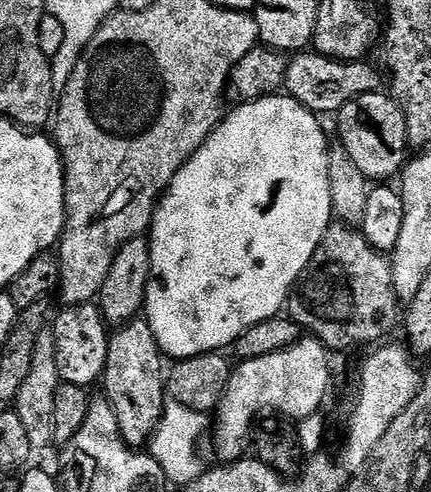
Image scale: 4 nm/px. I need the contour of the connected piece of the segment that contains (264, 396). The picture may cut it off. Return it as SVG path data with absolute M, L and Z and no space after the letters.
M311 336L301 337L300 341L282 352L273 352L270 356L258 356L258 360L243 360L231 371L229 382L214 410L216 431L212 442L216 445L216 454L221 463L236 462L249 453L254 423L267 412L272 416L283 416L288 420L303 420L311 414L321 413L320 405L328 394L328 385L332 382L332 366L328 363L330 351L324 343Z

